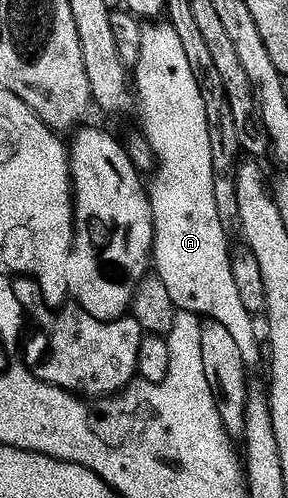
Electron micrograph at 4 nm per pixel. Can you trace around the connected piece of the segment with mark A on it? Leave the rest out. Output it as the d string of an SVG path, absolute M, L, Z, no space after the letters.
M147 23L142 26L140 35L140 58L133 68L133 92L137 98L137 110L143 116L143 133L159 160L151 181L149 177L149 196L153 231L155 238L151 244L154 272L169 290L176 310L184 313L197 313L200 318L221 323L235 345L241 350L244 365L254 367L259 361L261 337L255 334L256 318L241 303L240 292L233 281L230 270L232 250L229 240L221 229L220 216L217 215L214 198L214 173L212 152L209 143L209 126L206 123L205 104L201 90L194 78L196 66L191 66L192 54L185 54L177 31L168 24Z

